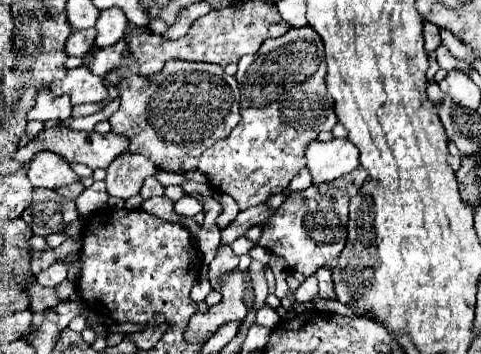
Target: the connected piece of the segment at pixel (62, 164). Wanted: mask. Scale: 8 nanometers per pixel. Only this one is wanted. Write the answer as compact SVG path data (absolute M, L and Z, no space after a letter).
M52 152L34 154L24 168L32 186L44 186L54 190L78 180L70 164L62 156L56 156Z

